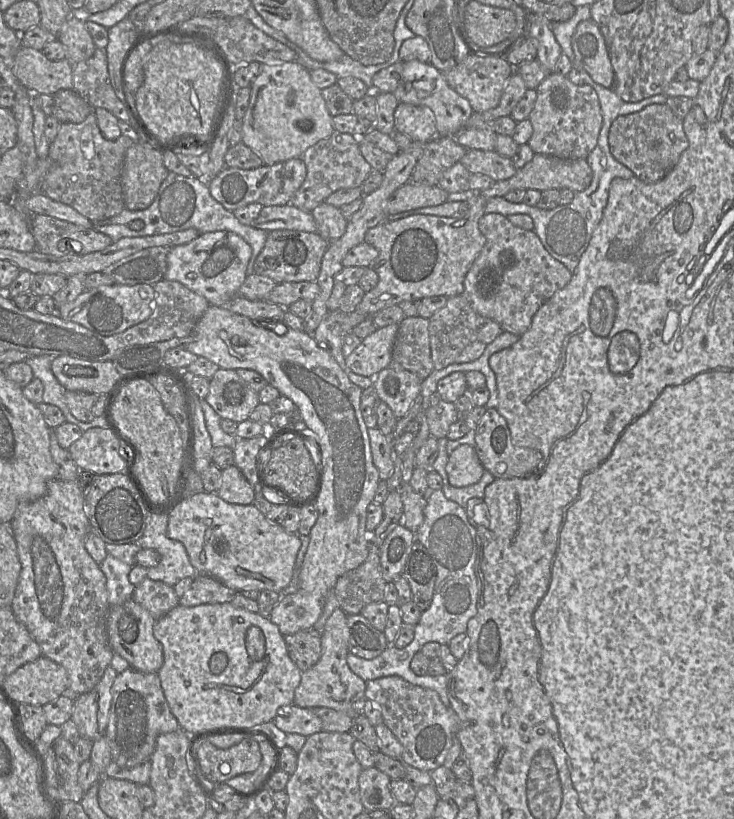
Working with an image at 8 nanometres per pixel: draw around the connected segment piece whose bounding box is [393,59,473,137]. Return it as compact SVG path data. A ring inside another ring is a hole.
M416 59L403 61L402 78L393 94L399 103L430 108L436 119L438 136L442 137L455 137L464 129L473 113L469 101L449 86L442 72L431 63L423 63Z

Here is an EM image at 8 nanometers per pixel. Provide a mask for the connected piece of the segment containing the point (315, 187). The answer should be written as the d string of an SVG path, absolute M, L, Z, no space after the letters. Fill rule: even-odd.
M334 130L330 137L309 147L301 157L306 165L306 178L288 204L312 212L332 193L340 189L361 187L372 167L361 154L359 138Z

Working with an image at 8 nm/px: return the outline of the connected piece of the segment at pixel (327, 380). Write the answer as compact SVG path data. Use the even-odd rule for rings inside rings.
M210 305L195 325L195 341L185 345L185 350L198 357L207 358L219 368L232 370L242 368L258 372L281 395L293 401L301 413L302 421L315 433L322 445L324 473L321 492L316 503L318 518L309 534L309 545L299 573L299 587L295 593L282 596L269 616L285 636L313 629L322 613L326 597L334 589L338 578L366 560L369 534L372 533L366 530L367 508L373 501L380 477L378 469L373 464L368 427L361 412L363 389L355 385L333 356L317 344L313 334L293 330L286 325L286 333L278 335L262 327L259 322L236 314L227 306Z

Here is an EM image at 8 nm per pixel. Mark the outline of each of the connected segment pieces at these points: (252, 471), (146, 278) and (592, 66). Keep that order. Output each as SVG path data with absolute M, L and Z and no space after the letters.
M265 435L250 439L237 438L233 448L234 464L256 491L260 491L257 471L257 457L260 450L266 446Z
M165 246L142 249L110 265L103 272L113 279L114 284L154 285L164 279L170 249Z
M592 20L580 22L571 39L575 59L592 80L605 88L612 88L614 71L604 37Z

